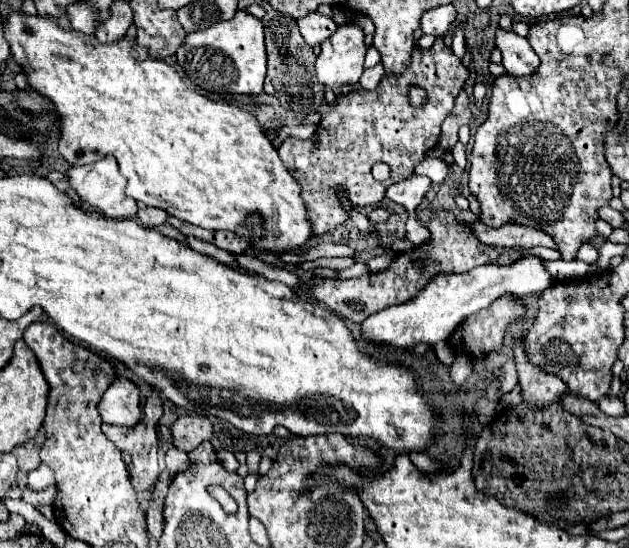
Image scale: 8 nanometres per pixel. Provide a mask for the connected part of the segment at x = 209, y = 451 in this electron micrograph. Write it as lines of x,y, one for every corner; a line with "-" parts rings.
205,441
205,443
201,443
197,449
193,449
189,453
189,459
195,465
211,465
211,463
217,461
217,453
215,453
213,445
209,441

